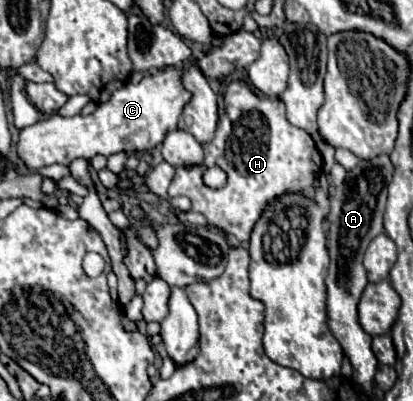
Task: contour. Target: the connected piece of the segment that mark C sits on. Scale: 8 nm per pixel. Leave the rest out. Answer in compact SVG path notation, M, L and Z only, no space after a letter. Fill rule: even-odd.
M156 71L138 83L128 81L124 87L116 89L112 97L106 103L100 103L88 117L62 117L56 113L36 125L24 127L18 139L18 155L28 169L38 171L52 163L68 165L78 157L92 159L94 155L110 157L122 151L150 151L164 139L166 131L176 127L188 99L190 95L186 95L182 83L178 83L178 71Z

